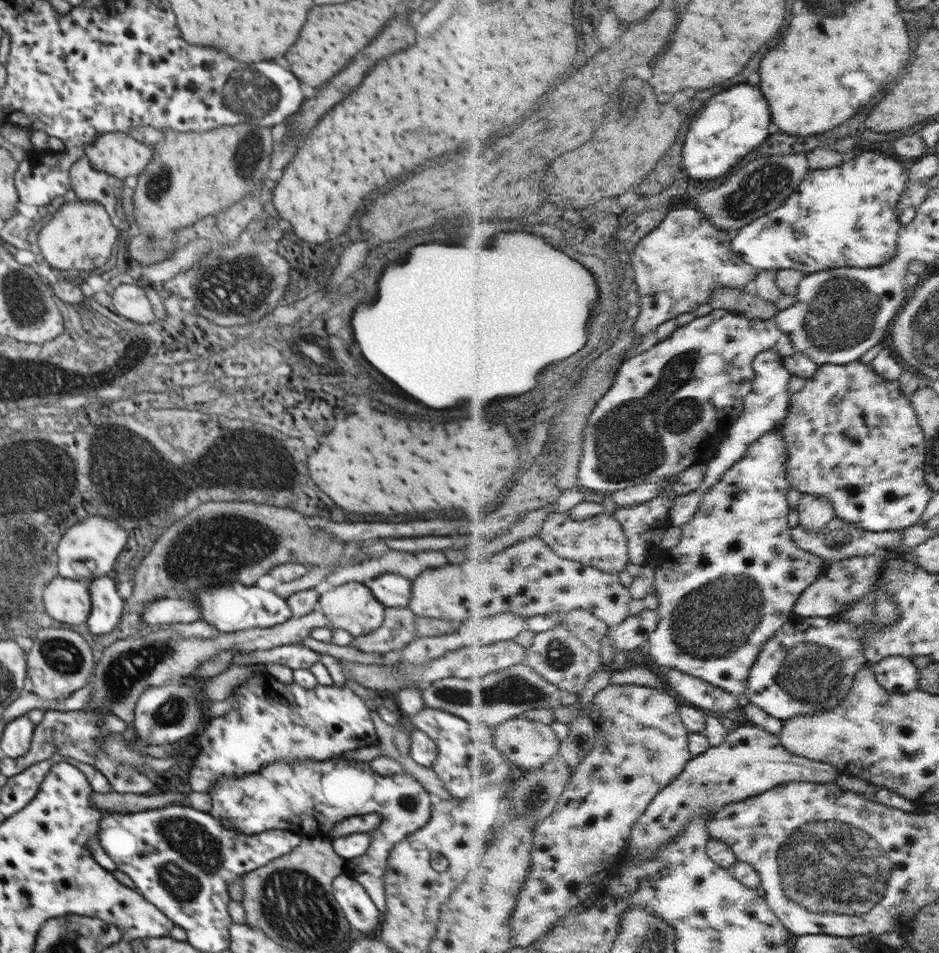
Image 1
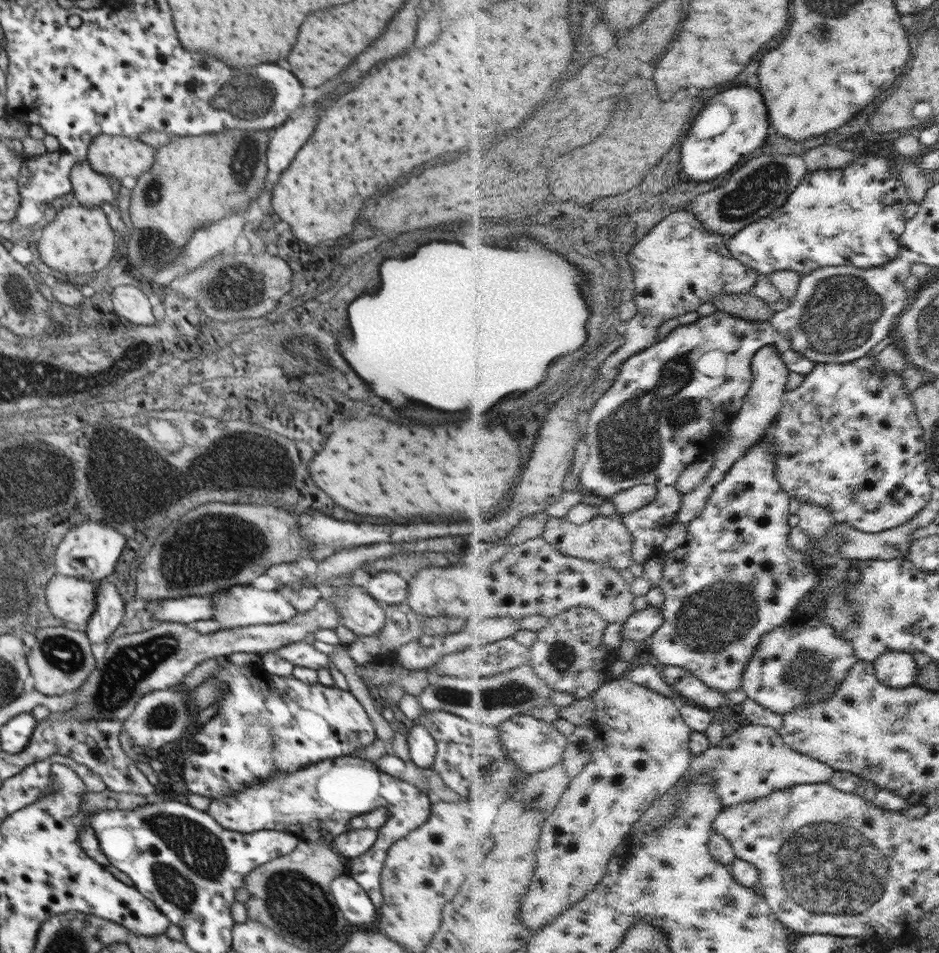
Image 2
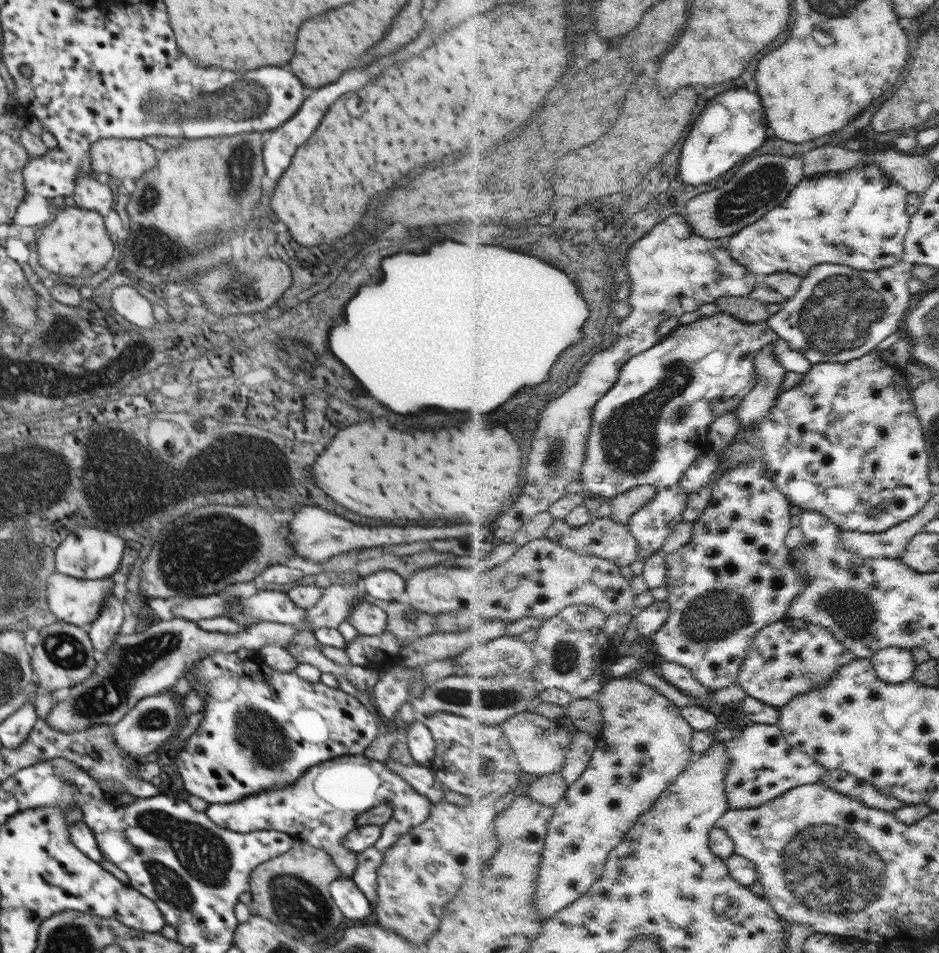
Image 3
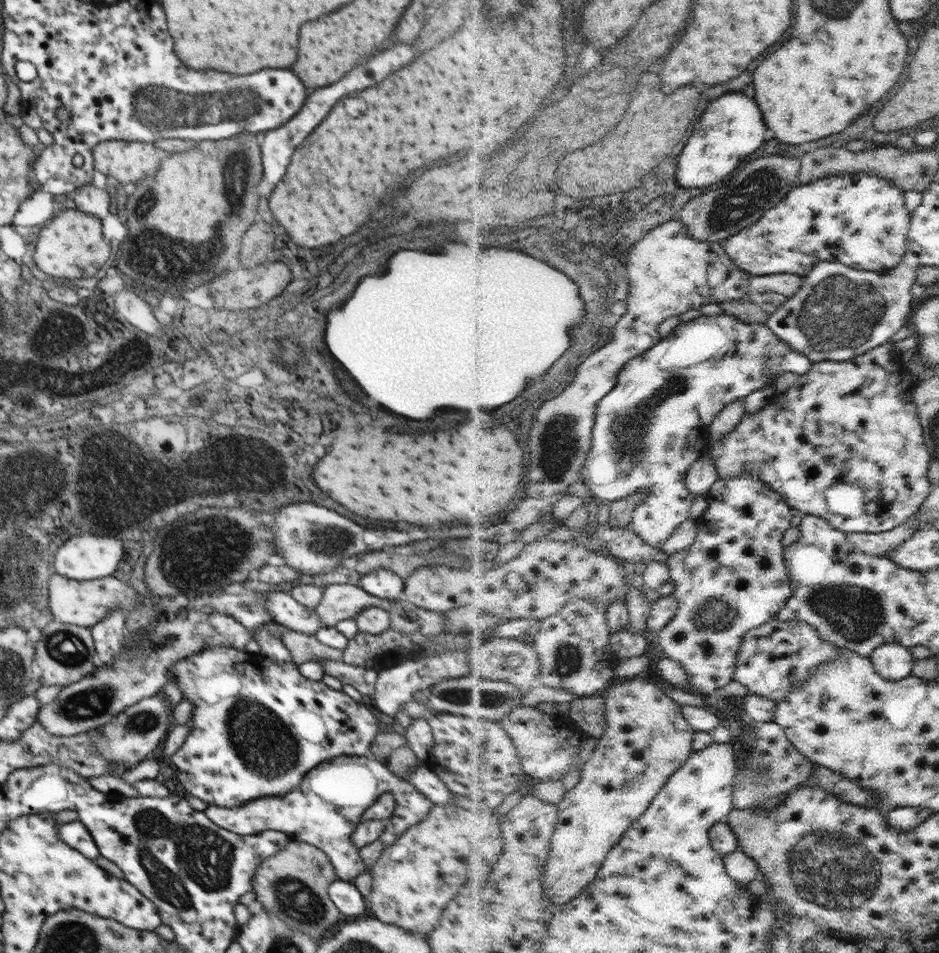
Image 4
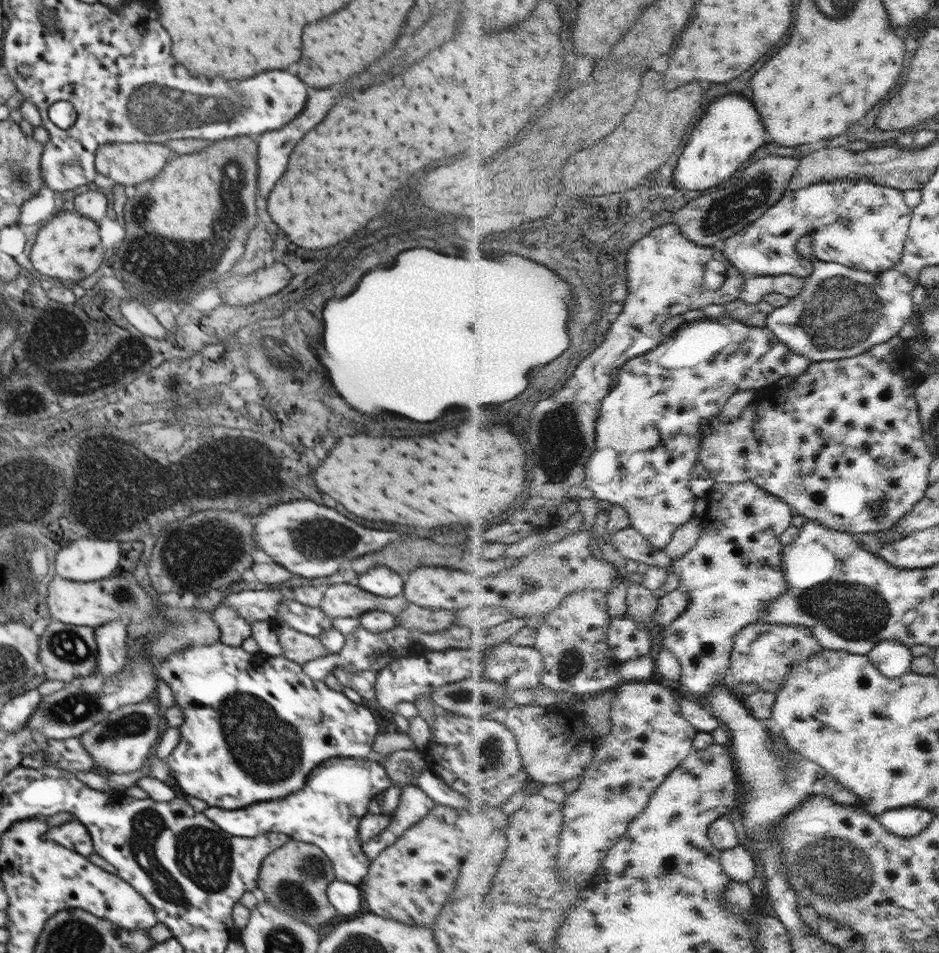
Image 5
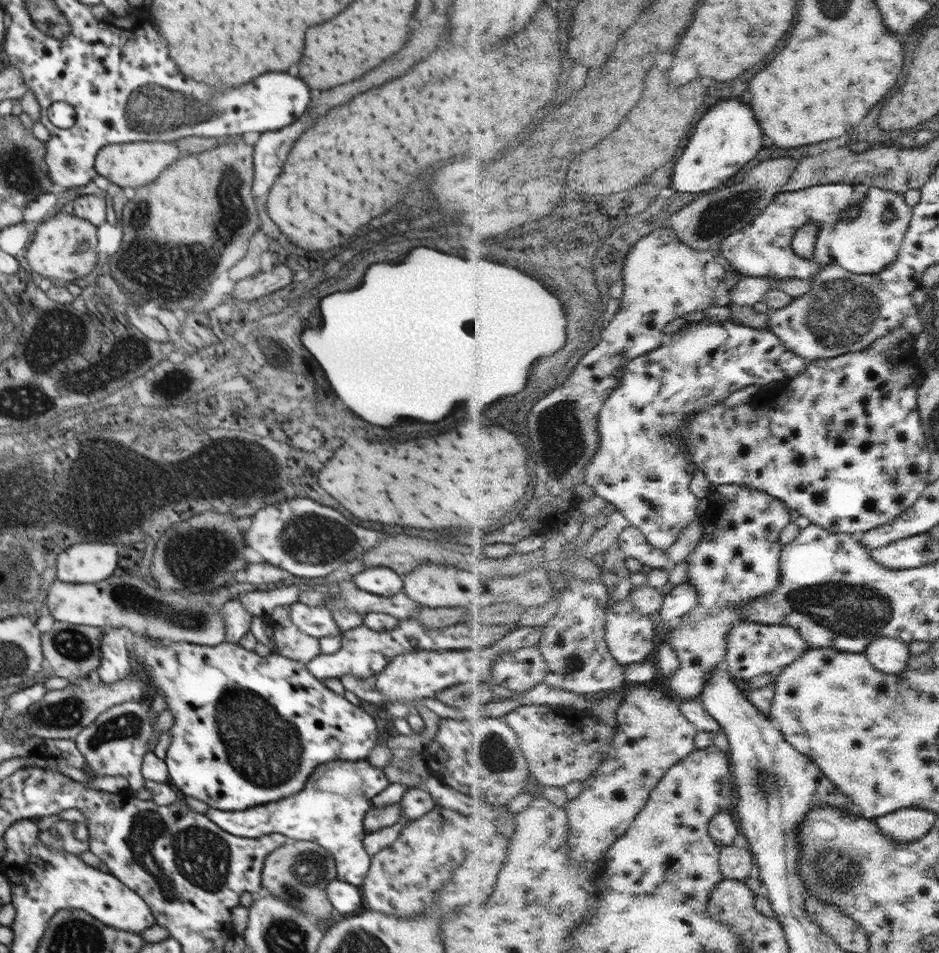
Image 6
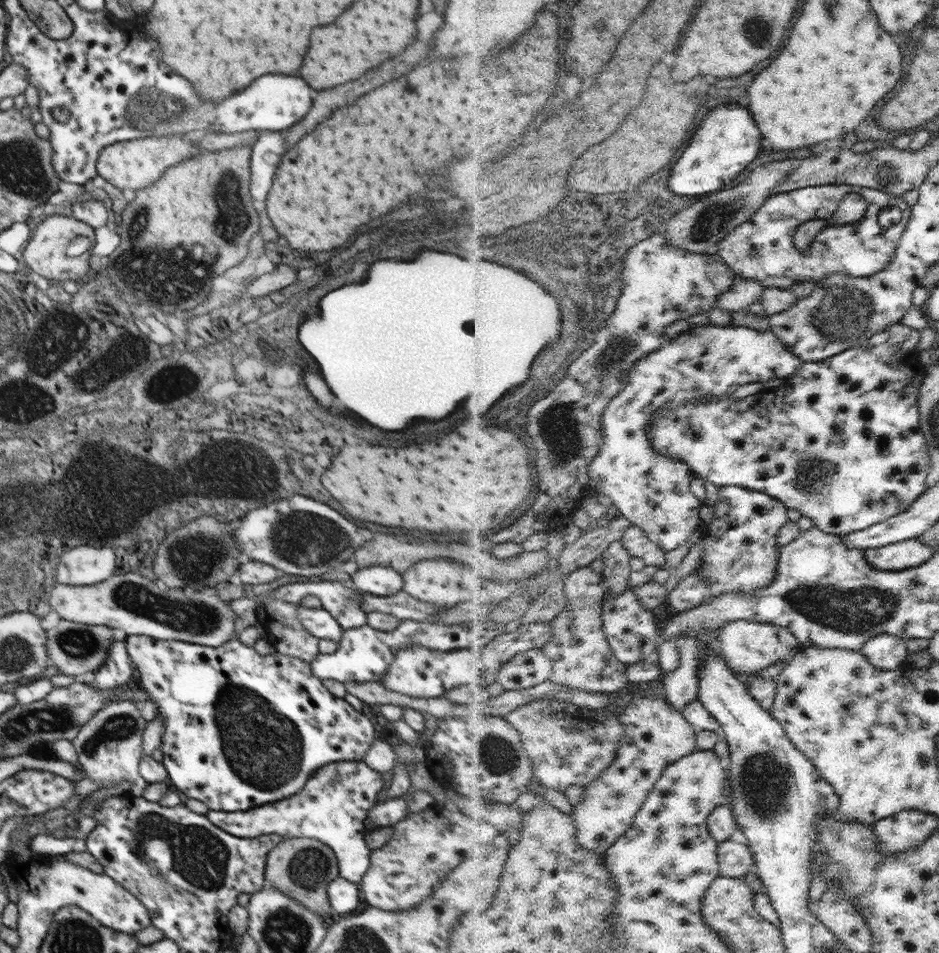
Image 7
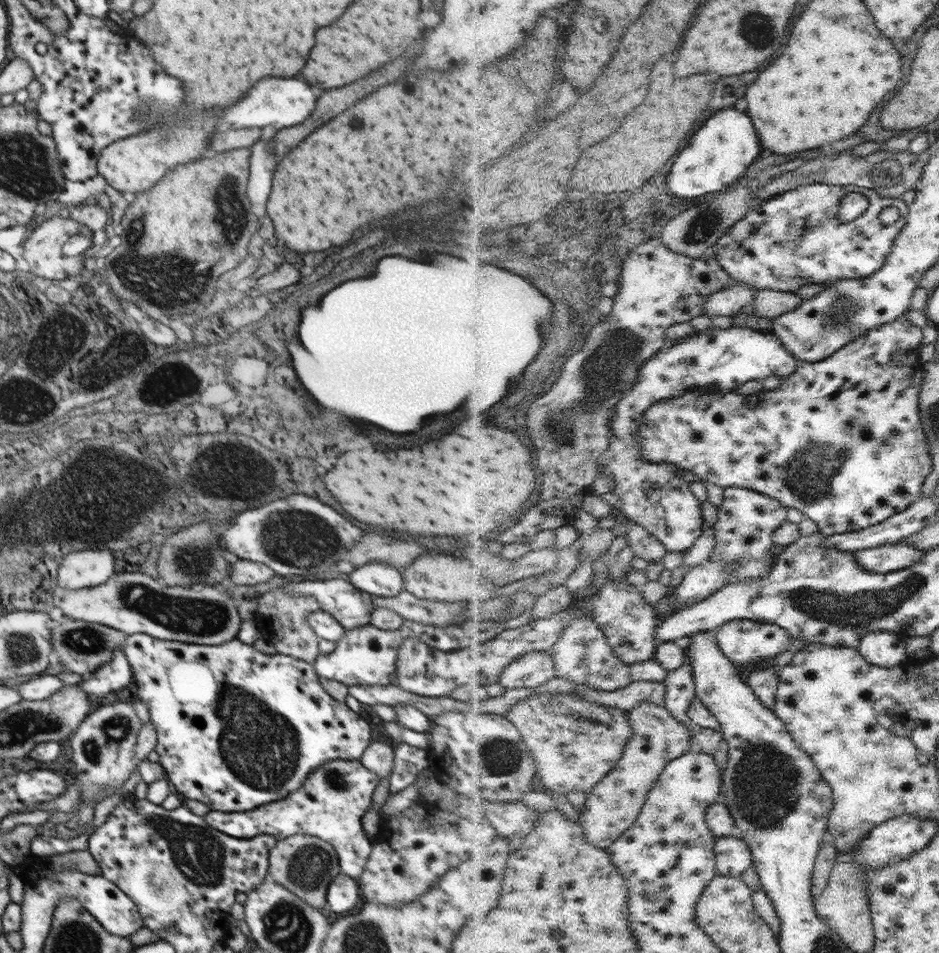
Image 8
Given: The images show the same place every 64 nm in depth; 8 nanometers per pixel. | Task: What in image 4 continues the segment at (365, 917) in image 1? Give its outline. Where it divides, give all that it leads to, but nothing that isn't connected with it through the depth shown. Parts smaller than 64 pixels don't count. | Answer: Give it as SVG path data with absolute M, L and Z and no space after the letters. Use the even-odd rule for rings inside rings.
M337 878L330 883L328 894L337 910L346 916L362 916L364 912L368 912L366 898L362 896L354 882Z

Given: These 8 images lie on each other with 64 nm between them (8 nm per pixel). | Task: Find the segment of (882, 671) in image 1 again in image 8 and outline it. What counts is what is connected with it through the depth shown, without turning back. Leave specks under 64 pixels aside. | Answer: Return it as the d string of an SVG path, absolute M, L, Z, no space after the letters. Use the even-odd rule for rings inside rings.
M868 632L861 639L859 650L865 658L882 667L894 668L909 657L902 636L894 632Z

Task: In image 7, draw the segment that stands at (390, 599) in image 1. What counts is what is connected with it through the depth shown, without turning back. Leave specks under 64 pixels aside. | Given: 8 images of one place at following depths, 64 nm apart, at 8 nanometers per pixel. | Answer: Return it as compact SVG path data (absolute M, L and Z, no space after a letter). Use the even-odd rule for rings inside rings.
M359 567L352 575L352 580L356 590L376 596L390 596L403 590L402 575L392 567Z

